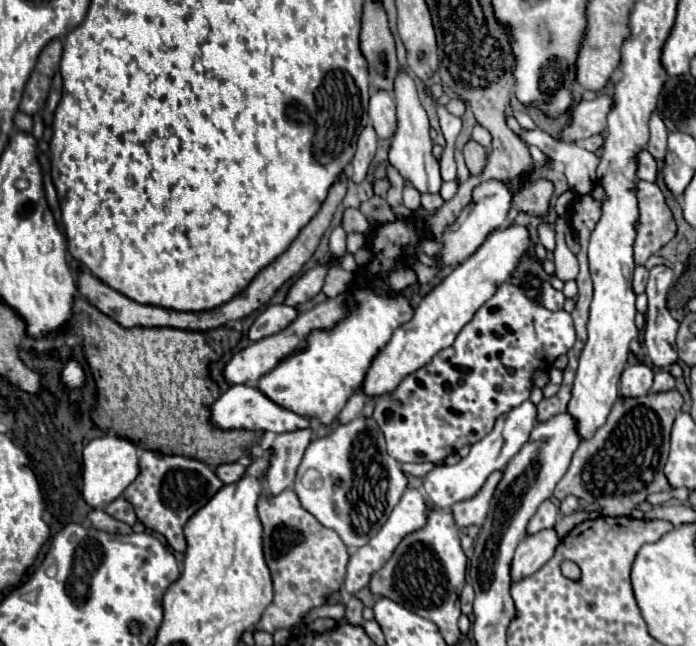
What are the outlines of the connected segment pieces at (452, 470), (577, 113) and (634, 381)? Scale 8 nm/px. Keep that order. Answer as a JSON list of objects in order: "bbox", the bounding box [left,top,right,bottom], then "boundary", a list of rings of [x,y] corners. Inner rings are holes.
[{"bbox":[424,401,536,509],"boundary":[[[524,401],[520,407],[512,409],[510,413],[498,417],[494,429],[484,437],[480,439],[478,443],[472,445],[470,453],[460,459],[456,465],[446,465],[446,463],[440,463],[436,465],[426,477],[424,477],[424,491],[428,495],[428,499],[440,507],[440,509],[450,509],[454,503],[458,501],[466,501],[470,497],[474,497],[482,485],[486,483],[486,479],[492,475],[492,471],[500,471],[504,469],[504,465],[520,451],[520,447],[528,441],[530,437],[530,431],[534,427],[534,421],[536,421],[536,407],[530,403],[530,401]]]},{"bbox":[562,93,614,141],"boundary":[[[610,93],[596,97],[594,101],[578,101],[572,111],[572,125],[562,131],[562,141],[582,141],[596,133],[606,131],[606,117],[610,113],[610,105],[614,105],[614,99]]]},{"bbox":[620,363,654,397],"boundary":[[[644,363],[628,365],[620,379],[622,395],[626,395],[626,397],[648,395],[652,391],[652,379],[654,379],[654,373],[648,365],[644,365]]]}]

